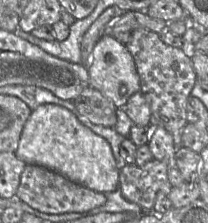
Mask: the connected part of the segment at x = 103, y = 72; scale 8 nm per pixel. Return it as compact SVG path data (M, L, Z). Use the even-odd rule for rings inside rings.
M103 35L93 48L87 71L90 86L119 108L140 91L140 78L134 59L125 44Z

